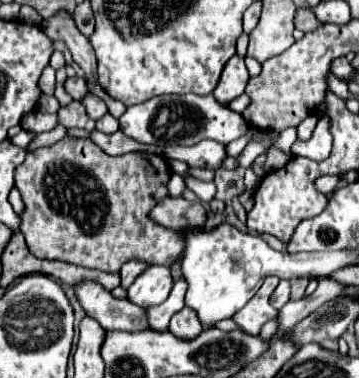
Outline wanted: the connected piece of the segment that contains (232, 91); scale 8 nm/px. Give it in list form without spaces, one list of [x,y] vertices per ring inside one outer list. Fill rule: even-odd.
[[[235,54],[231,56],[231,60],[225,64],[225,72],[221,74],[221,80],[213,92],[213,96],[221,102],[221,104],[227,104],[231,102],[233,98],[237,98],[241,94],[241,84],[245,86],[247,80],[249,80],[249,74],[247,74],[247,66],[245,66],[245,58]],[[241,72],[245,72],[241,76]]]

